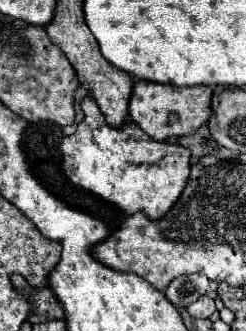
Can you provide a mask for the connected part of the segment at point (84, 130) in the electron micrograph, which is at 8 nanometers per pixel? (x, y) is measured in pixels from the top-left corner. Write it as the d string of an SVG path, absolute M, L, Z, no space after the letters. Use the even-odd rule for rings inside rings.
M89 95L81 101L81 109L85 117L77 125L77 131L61 139L63 171L71 183L115 203L127 215L143 211L151 219L163 217L185 187L191 151L177 143L151 139L133 121L121 127L107 125L103 113Z

